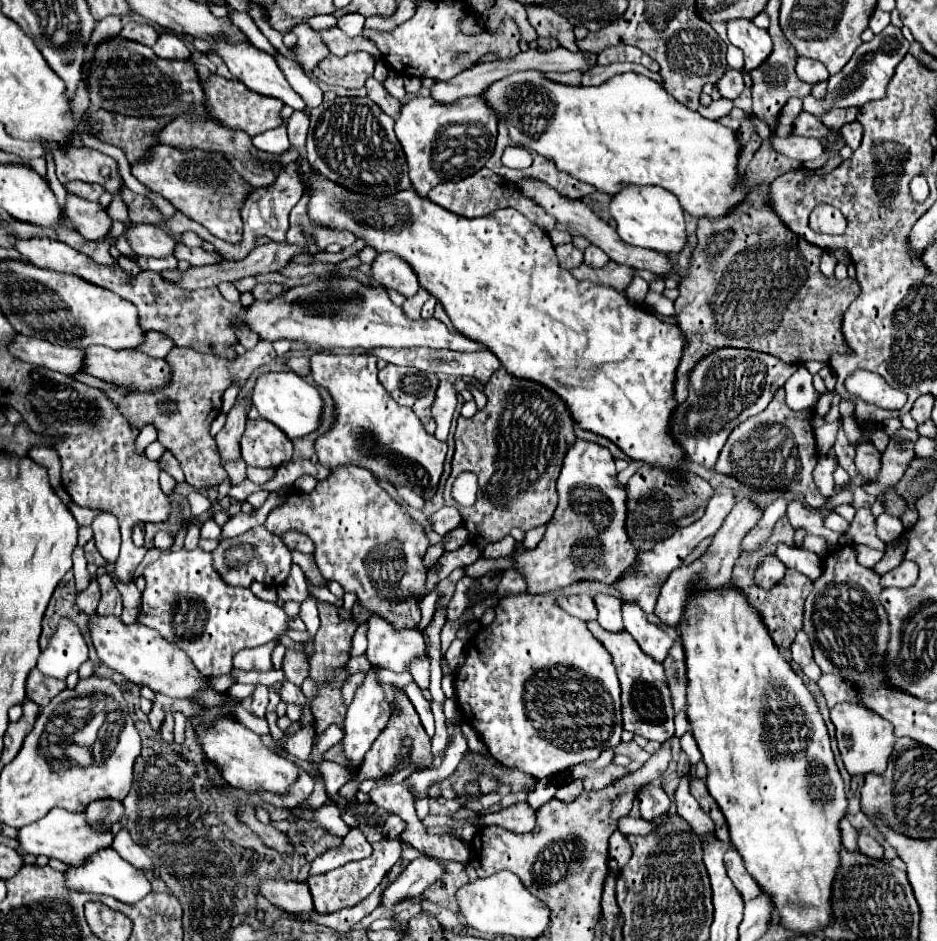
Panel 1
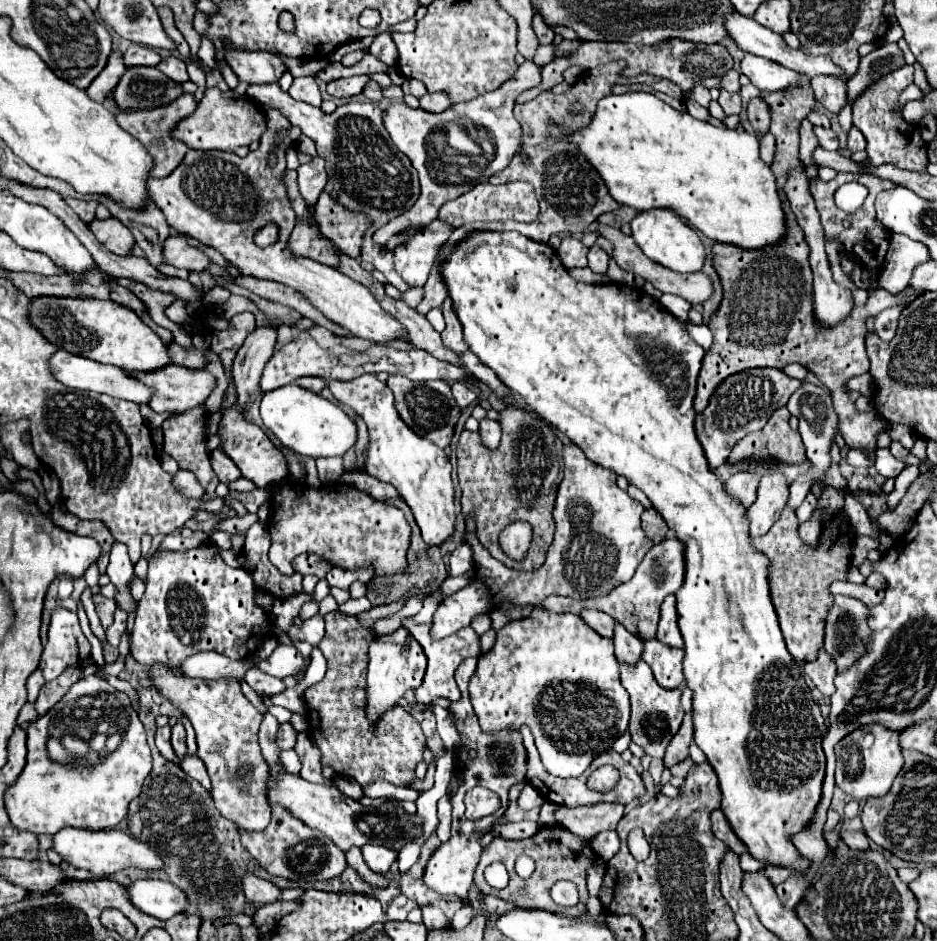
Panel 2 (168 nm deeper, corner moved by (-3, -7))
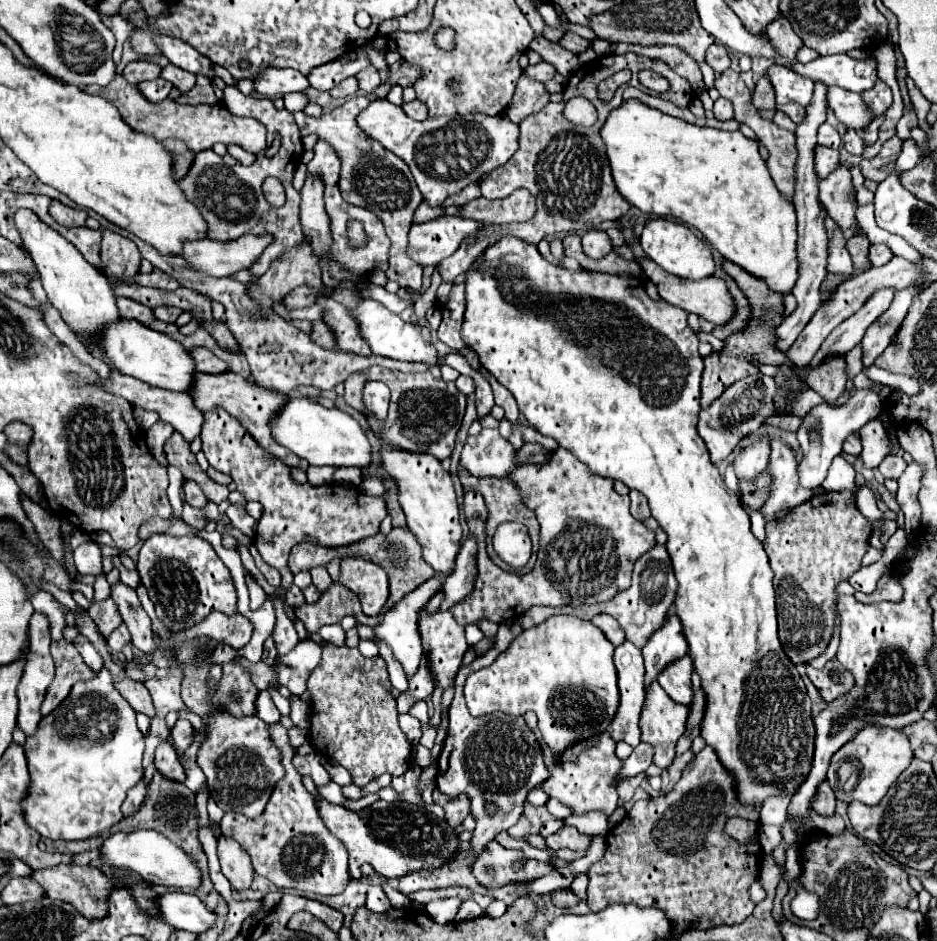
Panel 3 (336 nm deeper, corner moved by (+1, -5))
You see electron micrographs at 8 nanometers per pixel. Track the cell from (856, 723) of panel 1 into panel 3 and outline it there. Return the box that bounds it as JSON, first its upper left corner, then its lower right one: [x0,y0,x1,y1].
[826,725,910,805]

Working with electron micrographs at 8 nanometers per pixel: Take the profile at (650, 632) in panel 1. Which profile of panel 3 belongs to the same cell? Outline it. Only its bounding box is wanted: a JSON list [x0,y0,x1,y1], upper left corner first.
[658,657,694,707]

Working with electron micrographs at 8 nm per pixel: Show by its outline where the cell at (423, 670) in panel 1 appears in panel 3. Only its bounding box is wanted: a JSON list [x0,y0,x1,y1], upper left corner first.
[374,573,442,675]

